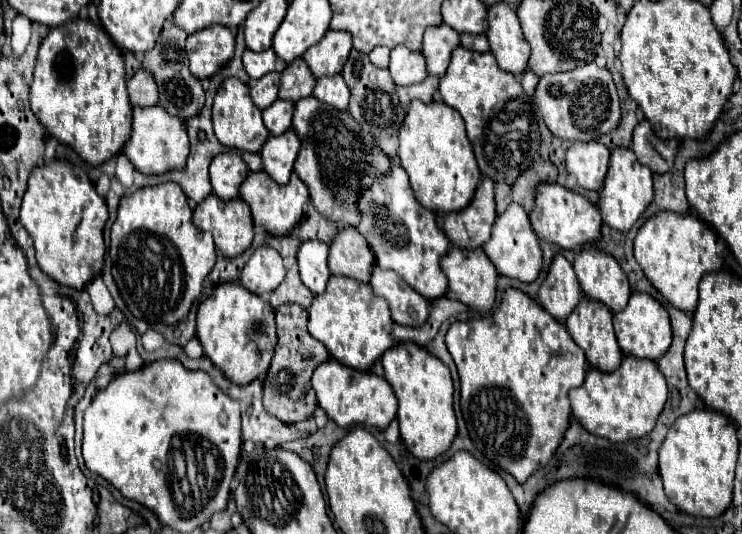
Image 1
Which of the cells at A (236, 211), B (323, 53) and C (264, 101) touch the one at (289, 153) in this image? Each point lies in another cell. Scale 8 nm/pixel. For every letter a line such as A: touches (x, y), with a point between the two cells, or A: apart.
A: apart
B: apart
C: apart

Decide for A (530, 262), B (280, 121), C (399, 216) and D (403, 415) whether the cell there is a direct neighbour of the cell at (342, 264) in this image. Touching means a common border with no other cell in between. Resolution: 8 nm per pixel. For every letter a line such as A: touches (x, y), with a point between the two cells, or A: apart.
A: apart
B: apart
C: touches (366, 243)
D: apart

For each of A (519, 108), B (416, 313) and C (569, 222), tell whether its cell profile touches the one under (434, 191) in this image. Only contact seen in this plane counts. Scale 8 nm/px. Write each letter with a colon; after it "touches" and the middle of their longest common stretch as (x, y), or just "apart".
A: touches (465, 131)
B: apart
C: apart

